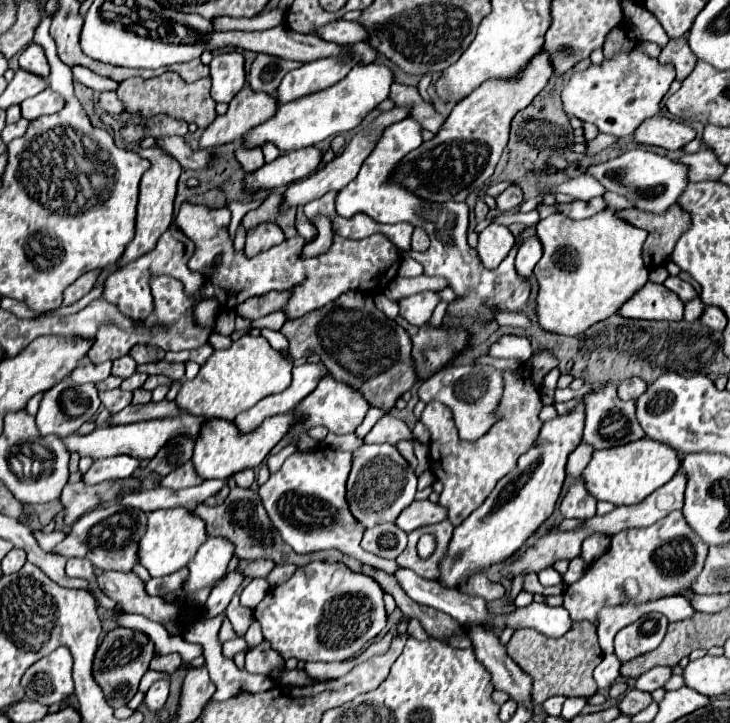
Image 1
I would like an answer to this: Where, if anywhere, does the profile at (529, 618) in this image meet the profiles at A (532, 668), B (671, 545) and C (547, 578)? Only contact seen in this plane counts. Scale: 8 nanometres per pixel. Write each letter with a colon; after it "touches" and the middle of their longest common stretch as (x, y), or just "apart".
A: touches (543, 633)
B: touches (568, 613)
C: apart

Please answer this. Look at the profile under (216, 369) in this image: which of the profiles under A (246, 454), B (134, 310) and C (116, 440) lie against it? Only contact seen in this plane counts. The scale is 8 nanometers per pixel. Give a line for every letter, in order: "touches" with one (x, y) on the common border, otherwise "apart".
A: touches (221, 418)
B: apart
C: touches (194, 415)

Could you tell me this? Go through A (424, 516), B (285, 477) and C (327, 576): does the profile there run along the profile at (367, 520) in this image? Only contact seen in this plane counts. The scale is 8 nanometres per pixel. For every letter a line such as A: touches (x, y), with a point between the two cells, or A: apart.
A: touches (403, 510)
B: touches (346, 496)
C: apart

